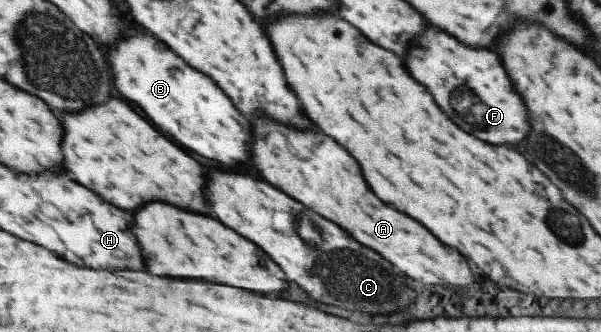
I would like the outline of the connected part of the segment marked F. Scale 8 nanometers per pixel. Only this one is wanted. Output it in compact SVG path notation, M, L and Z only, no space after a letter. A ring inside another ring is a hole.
M427 29L417 37L417 45L409 49L405 59L409 75L421 83L437 103L437 107L465 133L489 143L519 143L529 133L527 111L515 93L501 61L487 49L467 49L453 37L437 29ZM451 89L451 91L443 91Z

